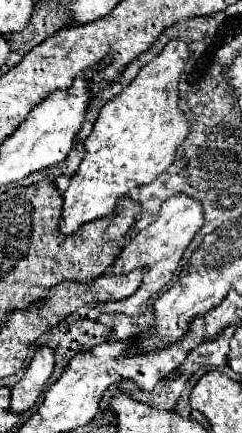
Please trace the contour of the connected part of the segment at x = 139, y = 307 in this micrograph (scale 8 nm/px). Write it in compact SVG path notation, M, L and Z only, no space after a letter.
M174 195L170 199L164 201L158 219L148 225L146 229L142 229L118 255L116 263L112 265L110 273L118 275L118 273L130 273L134 269L148 269L148 273L142 277L142 283L138 287L138 291L118 303L110 303L110 307L94 307L88 311L88 319L96 319L100 313L124 313L124 315L142 315L148 307L148 299L154 297L164 285L168 285L174 277L174 271L182 259L182 253L186 251L188 243L192 241L192 237L196 235L196 231L202 227L204 217L202 217L202 207L198 201L194 201L188 195Z

